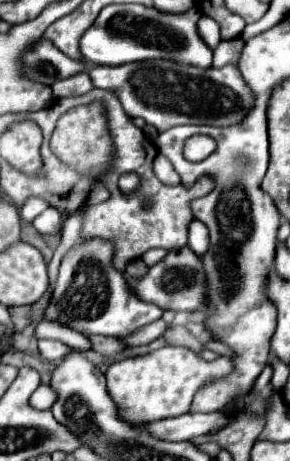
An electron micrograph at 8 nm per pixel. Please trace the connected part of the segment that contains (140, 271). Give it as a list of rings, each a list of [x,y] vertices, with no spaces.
[[[138,259],[138,261],[132,261],[132,263],[126,267],[126,275],[128,275],[128,277],[142,279],[146,273],[148,273],[148,267],[146,267],[140,259]]]

